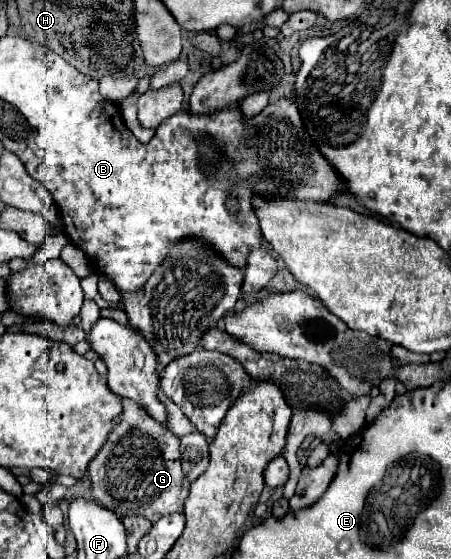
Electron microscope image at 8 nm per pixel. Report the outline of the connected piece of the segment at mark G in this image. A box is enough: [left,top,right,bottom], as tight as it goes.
[87,398,191,522]

